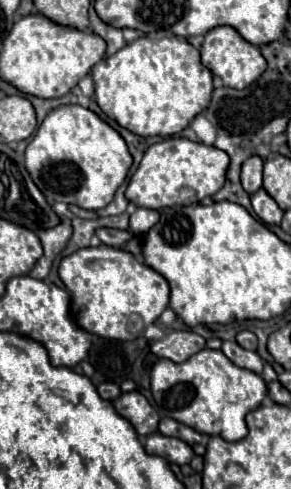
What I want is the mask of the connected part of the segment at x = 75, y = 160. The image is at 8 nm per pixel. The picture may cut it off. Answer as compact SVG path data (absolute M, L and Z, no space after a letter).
M65 105L57 107L57 111L51 111L25 149L25 167L39 191L51 201L63 201L69 205L79 205L83 209L107 207L113 201L119 185L125 181L131 165L133 157L127 149L125 139L99 115L81 105Z

